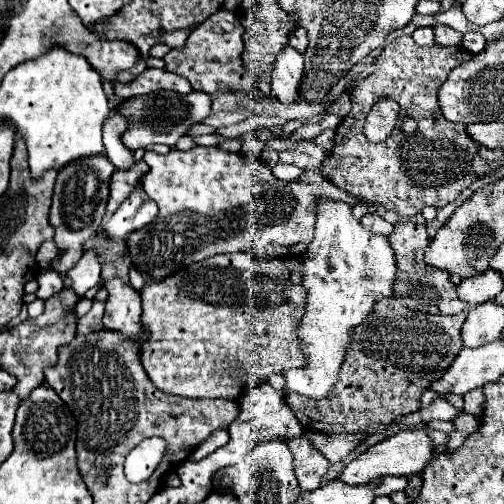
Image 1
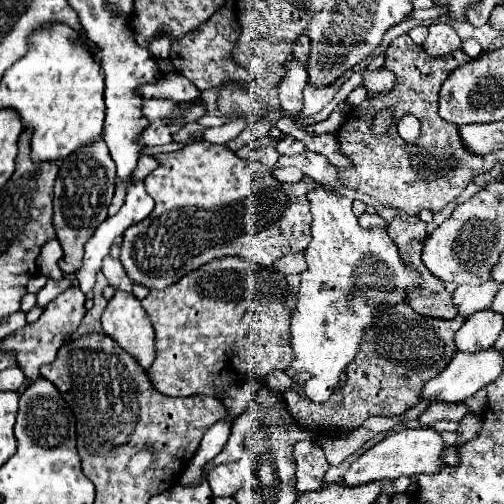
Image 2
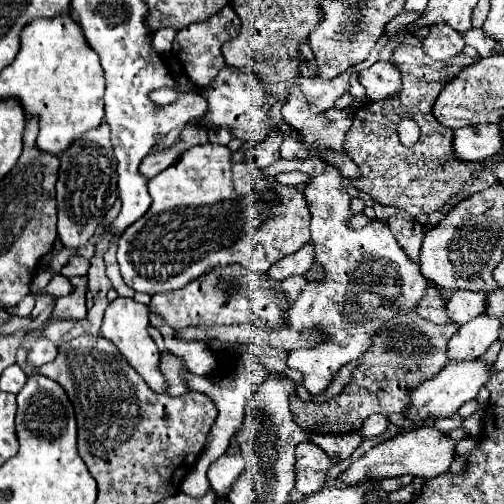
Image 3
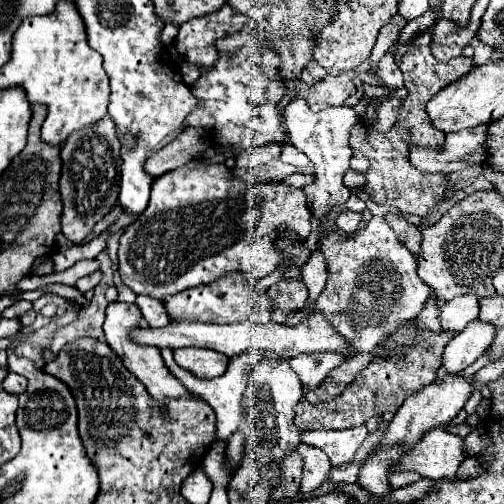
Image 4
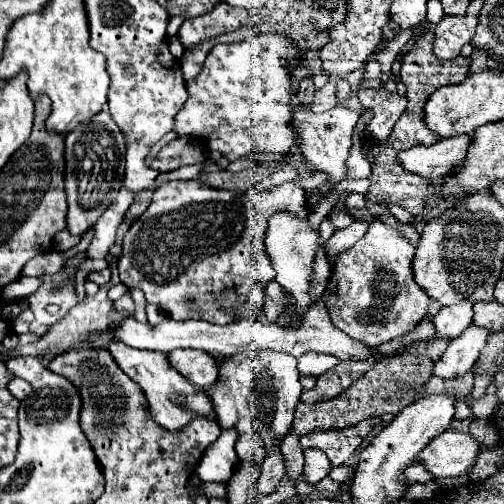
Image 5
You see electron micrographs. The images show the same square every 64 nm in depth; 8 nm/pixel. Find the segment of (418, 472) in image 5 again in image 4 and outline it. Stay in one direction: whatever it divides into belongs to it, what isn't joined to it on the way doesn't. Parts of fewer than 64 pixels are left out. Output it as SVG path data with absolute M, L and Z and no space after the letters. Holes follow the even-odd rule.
M396 470L392 472L392 476L388 478L392 488L402 488L402 486L408 486L412 482L418 482L422 476L418 472L410 472L410 470Z

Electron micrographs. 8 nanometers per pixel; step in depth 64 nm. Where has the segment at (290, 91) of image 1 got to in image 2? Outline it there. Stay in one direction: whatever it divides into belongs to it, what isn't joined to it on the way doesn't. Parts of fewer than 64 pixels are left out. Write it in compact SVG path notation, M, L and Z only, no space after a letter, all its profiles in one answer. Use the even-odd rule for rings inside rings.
M296 58L288 60L288 70L278 84L278 94L280 94L282 110L290 118L300 118L302 90L306 86L306 78L308 78L308 72L302 68L302 64Z

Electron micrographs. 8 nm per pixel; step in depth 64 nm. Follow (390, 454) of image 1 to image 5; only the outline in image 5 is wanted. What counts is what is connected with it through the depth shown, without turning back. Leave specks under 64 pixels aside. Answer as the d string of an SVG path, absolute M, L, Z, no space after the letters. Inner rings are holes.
M448 430L436 436L432 444L420 452L418 462L424 462L434 478L464 476L474 468L476 456L482 452L482 448L484 446L476 442L472 434ZM342 464L342 466L334 466L328 476L330 476L334 482L346 482L346 480L352 478L352 472L354 472L354 470L352 470L350 466L344 466L344 464Z

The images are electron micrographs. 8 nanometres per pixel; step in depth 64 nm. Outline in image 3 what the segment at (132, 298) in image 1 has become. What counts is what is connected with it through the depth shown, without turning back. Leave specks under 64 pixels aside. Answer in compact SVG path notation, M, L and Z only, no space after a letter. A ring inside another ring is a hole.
M116 298L106 308L104 322L102 322L102 336L116 344L116 348L126 358L126 362L146 380L146 384L156 394L166 394L168 384L166 384L162 372L158 368L158 364L160 364L160 352L158 352L156 342L152 340L152 336L148 332L148 326L150 326L150 322L148 322L148 308L146 306L134 302L132 298Z

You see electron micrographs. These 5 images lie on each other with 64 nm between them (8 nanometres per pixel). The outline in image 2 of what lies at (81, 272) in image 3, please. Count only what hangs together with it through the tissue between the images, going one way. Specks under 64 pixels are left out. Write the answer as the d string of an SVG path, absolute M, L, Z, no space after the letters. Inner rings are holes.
M100 136L96 144L88 144L88 148L80 148L80 152L72 152L72 156L62 160L54 186L54 228L64 248L64 256L58 262L64 274L74 274L84 256L84 244L92 232L108 218L108 206L112 202L114 188L116 164L110 158L108 146L104 144L104 136Z

